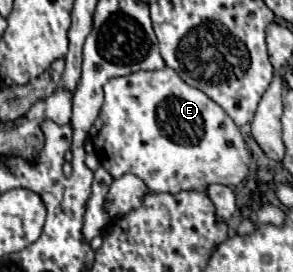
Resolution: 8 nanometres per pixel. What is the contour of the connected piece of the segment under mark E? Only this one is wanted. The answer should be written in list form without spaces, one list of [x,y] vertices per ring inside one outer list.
[[[171,68],[155,72],[139,70],[129,76],[111,78],[105,84],[105,102],[93,128],[89,130],[89,140],[93,142],[101,166],[113,178],[121,178],[123,174],[135,174],[147,184],[149,194],[177,194],[181,190],[203,192],[211,184],[223,184],[233,188],[241,184],[249,174],[247,148],[235,122],[207,94],[185,84]]]

